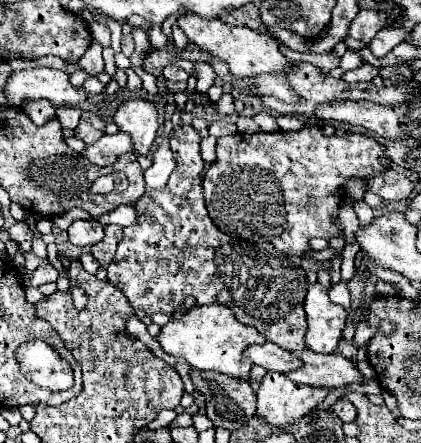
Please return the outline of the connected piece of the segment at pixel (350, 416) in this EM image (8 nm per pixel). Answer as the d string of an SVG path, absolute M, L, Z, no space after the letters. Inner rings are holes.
M340 398L340 400L334 404L332 410L336 412L336 416L338 416L342 422L354 422L354 420L356 420L356 408L354 408L348 400L344 400L344 398Z

